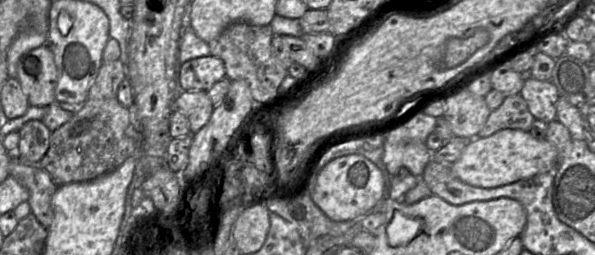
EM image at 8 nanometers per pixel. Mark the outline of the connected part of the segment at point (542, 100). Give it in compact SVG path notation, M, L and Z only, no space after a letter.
M526 75L519 94L535 119L545 123L557 119L556 102L560 95L552 81L540 81Z

